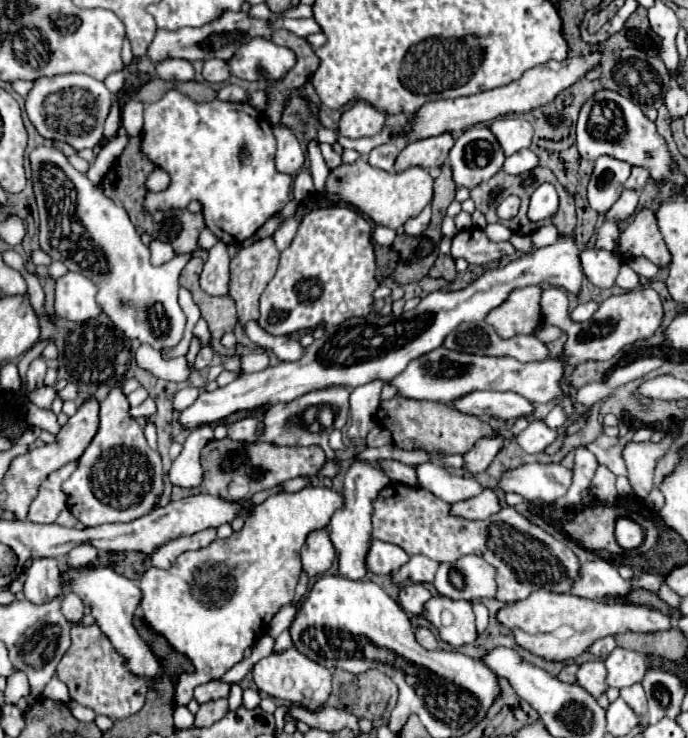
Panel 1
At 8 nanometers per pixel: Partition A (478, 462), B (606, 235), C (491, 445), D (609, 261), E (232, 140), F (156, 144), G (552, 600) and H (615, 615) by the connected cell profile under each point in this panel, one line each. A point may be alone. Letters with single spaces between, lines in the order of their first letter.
A C
B
D
E F
G H

